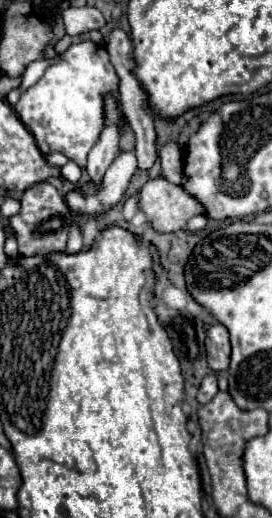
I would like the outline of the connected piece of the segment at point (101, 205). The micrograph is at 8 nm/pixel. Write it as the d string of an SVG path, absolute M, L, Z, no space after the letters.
M121 152L115 158L115 162L107 168L101 184L93 184L93 180L87 180L77 190L71 190L63 196L65 204L69 206L71 212L79 216L99 218L123 200L135 170L137 170L135 152Z

